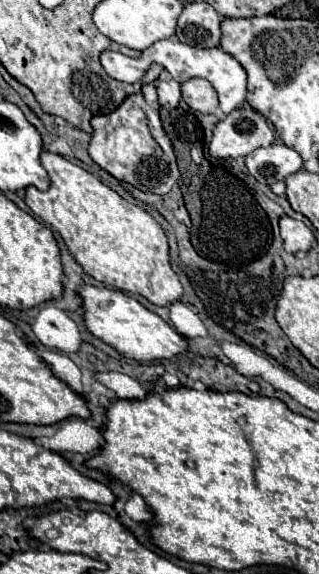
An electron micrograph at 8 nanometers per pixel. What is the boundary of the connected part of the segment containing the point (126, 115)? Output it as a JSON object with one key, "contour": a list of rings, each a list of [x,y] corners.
{"contour":[[[145,83],[141,93],[131,95],[119,109],[109,115],[91,119],[93,135],[89,143],[89,157],[119,181],[133,185],[145,193],[165,195],[179,181],[181,173],[171,147],[171,139],[164,131],[157,103],[155,83]]]}

